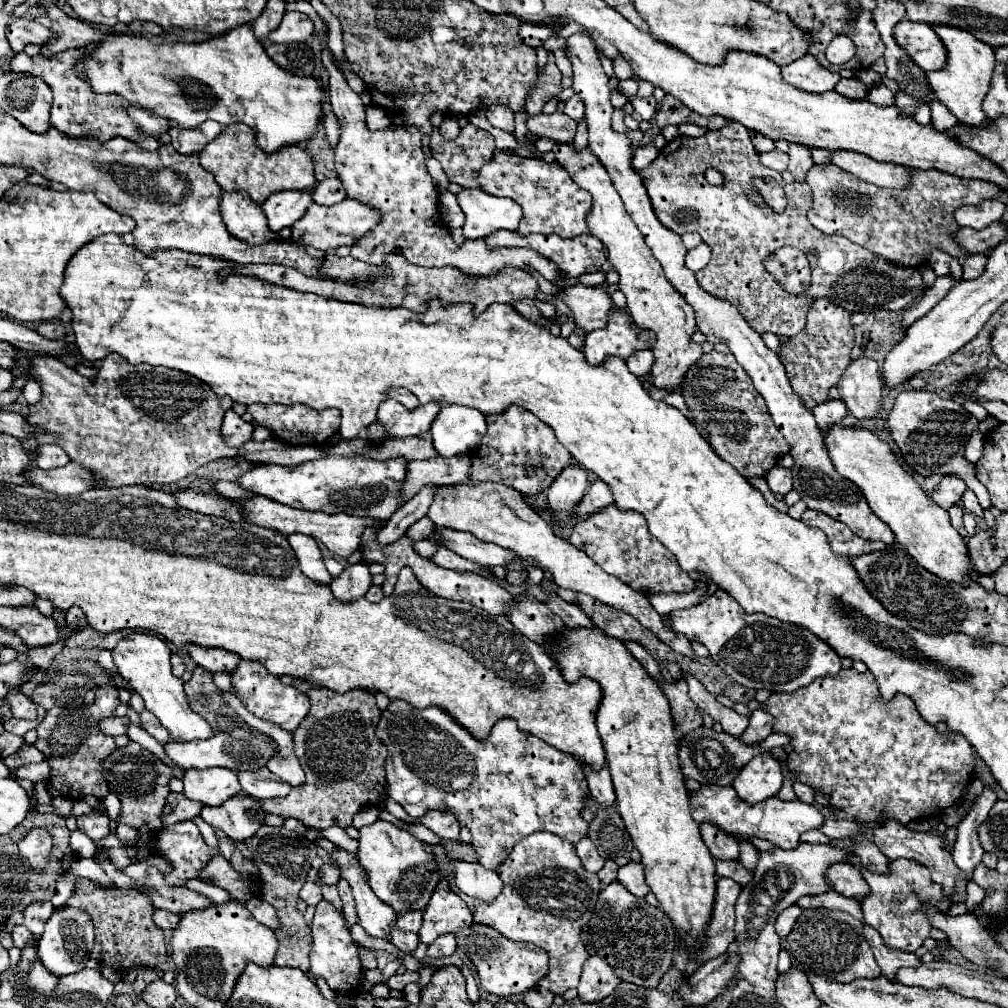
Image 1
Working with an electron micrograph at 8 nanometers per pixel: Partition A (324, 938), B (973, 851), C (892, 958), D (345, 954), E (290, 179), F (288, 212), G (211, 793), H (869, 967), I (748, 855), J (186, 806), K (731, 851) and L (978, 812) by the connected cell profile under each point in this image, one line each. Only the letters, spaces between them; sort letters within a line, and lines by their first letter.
A D
B L
C
E
F
G
H
I
J
K

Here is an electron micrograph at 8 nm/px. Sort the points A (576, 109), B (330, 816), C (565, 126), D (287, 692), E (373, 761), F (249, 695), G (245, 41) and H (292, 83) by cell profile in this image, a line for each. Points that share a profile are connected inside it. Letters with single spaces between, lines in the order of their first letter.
A
B E
C
D F
G H

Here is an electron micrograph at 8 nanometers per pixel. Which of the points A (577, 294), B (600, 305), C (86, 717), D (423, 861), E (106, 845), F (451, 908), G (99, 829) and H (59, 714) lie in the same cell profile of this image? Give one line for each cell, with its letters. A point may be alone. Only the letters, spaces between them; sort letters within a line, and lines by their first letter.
A B
C H
D
E
F
G

